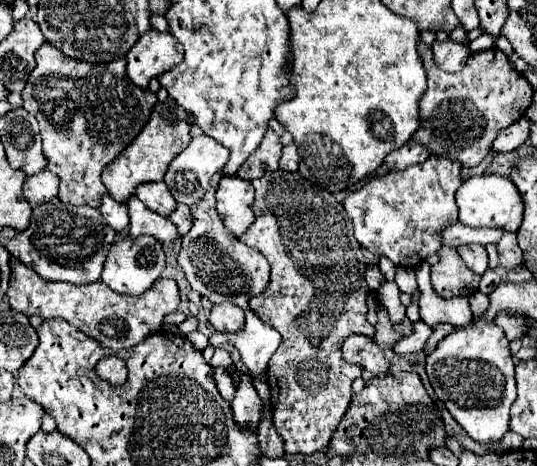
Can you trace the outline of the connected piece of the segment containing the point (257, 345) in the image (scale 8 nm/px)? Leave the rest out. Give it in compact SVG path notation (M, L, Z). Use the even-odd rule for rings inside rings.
M252 310L244 312L244 328L240 332L216 332L214 338L218 346L232 344L242 356L254 356L266 348L268 356L272 356L280 344L280 334L276 334L272 326L260 322Z

